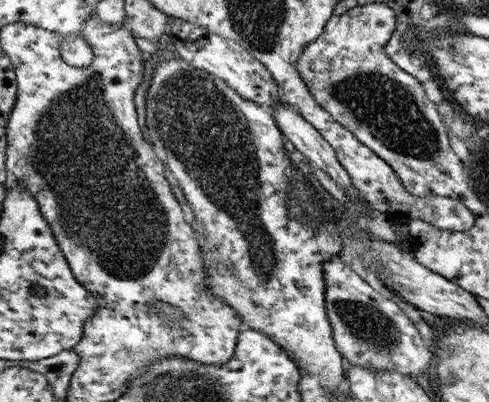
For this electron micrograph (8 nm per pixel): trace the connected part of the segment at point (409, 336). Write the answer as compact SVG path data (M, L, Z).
M328 260L323 263L322 273L333 339L346 364L358 364L371 370L394 370L409 375L410 378L430 369L435 355L424 345L419 329L412 325L412 321L394 300L384 299L344 263L332 263Z

